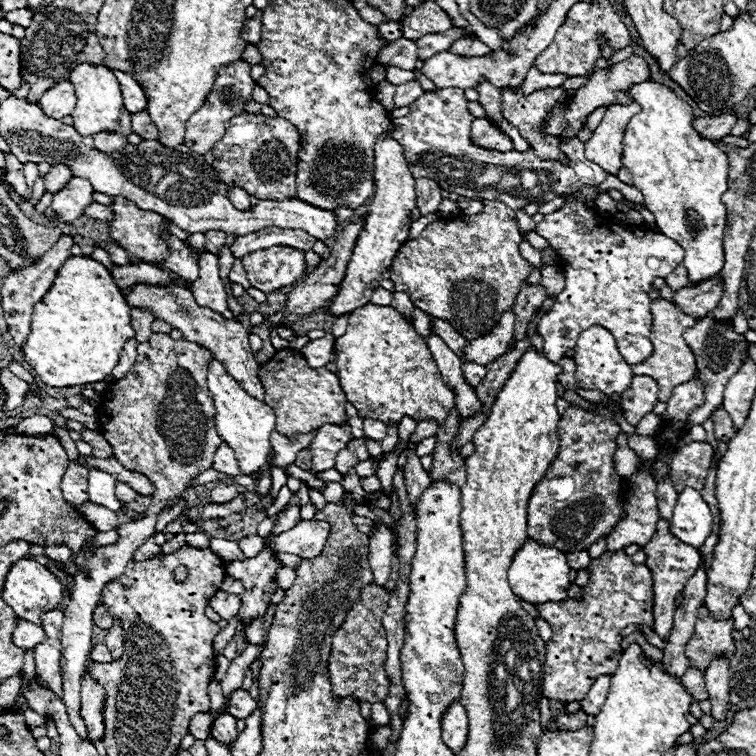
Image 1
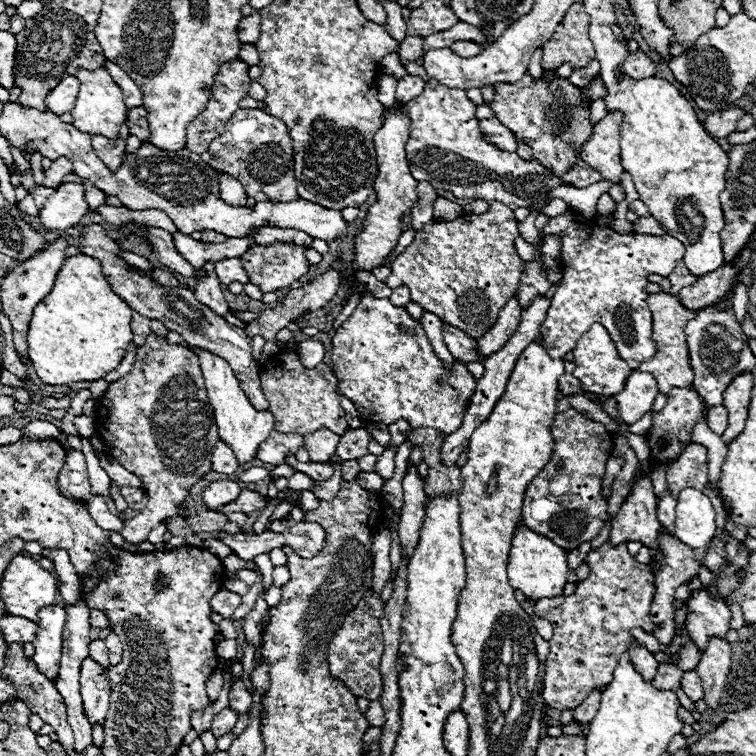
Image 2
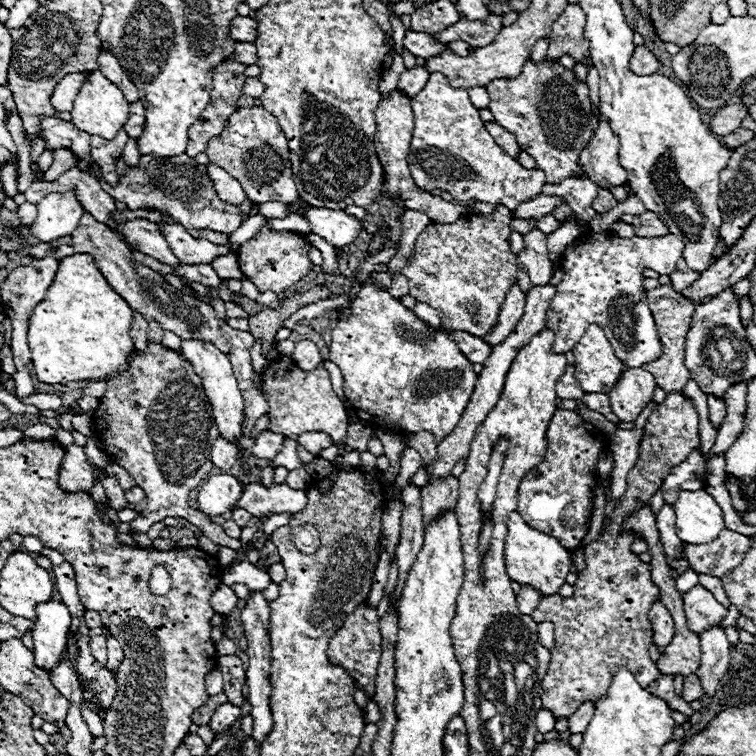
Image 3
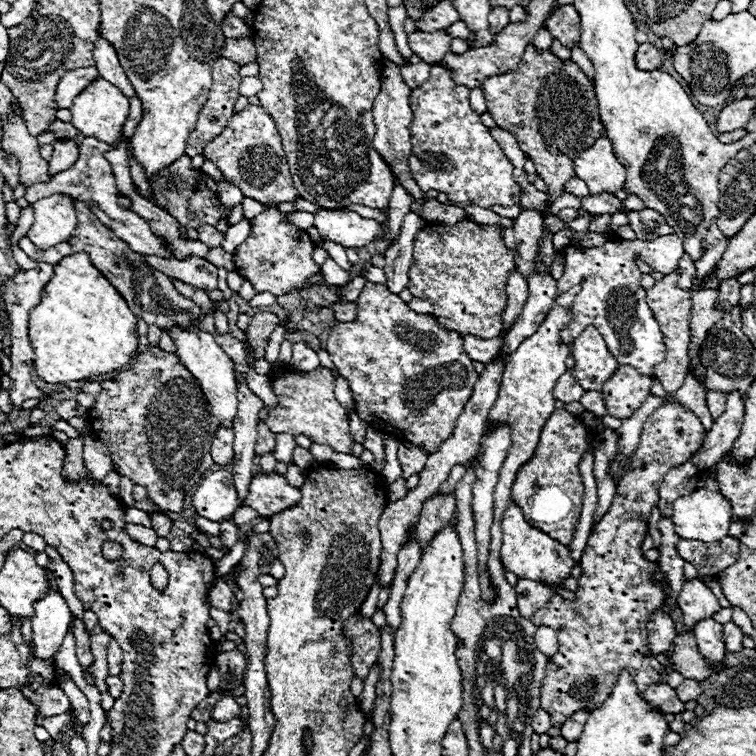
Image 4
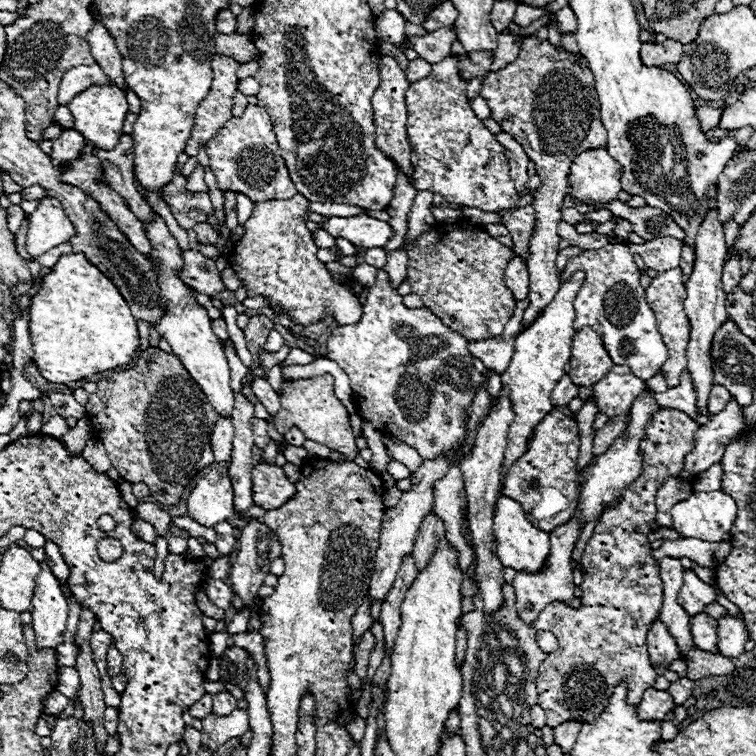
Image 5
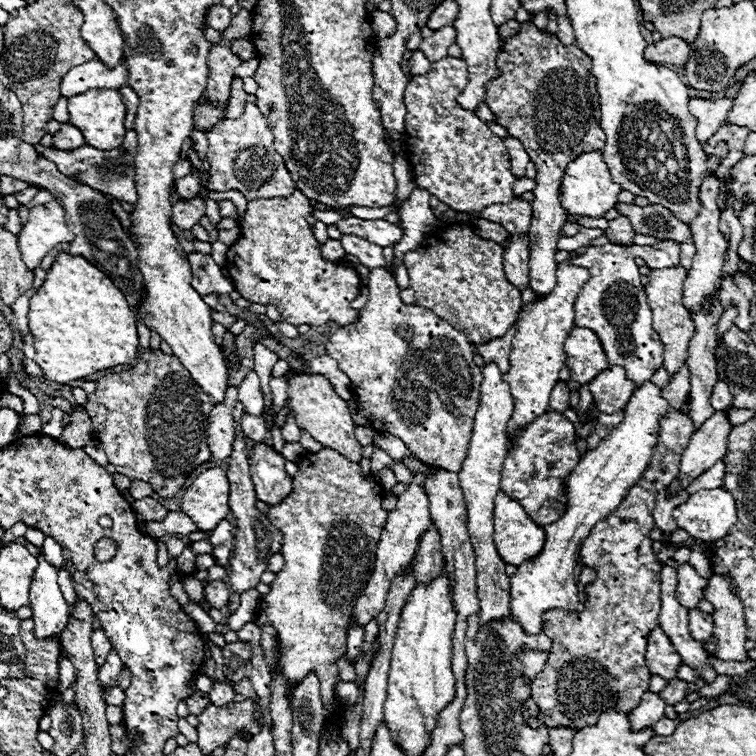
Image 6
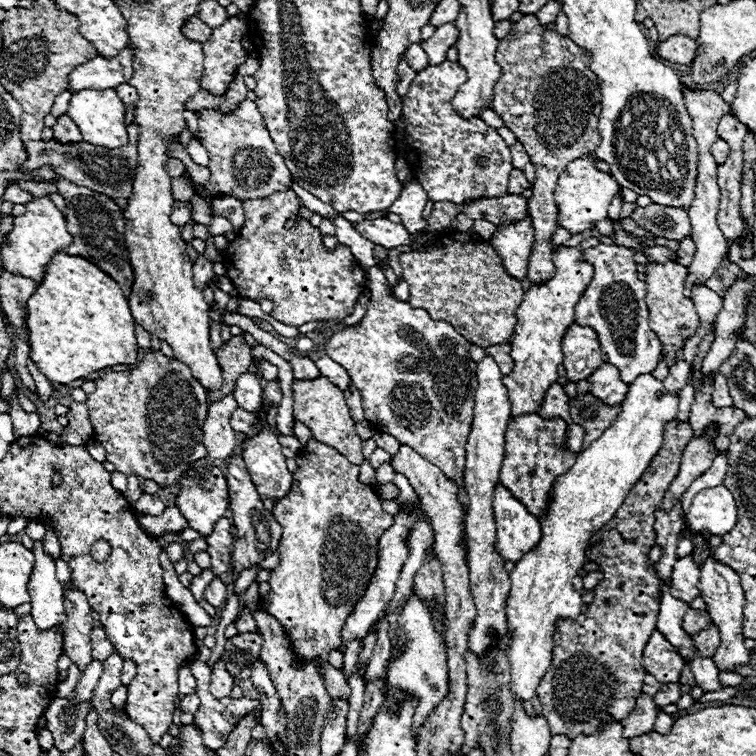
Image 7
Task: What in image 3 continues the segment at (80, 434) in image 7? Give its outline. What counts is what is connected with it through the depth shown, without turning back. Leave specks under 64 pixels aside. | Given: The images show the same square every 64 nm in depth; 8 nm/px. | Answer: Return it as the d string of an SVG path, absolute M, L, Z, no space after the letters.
M68 444L68 446L64 446L64 450L66 450L66 454L64 454L64 462L60 468L60 478L58 478L60 486L66 492L78 492L78 490L90 492L94 476L92 476L90 464L86 462L82 446Z

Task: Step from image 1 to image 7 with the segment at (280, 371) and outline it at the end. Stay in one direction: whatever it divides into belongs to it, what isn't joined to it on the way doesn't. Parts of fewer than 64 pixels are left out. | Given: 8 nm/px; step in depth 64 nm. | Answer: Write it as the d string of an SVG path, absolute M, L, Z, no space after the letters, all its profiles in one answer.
M320 376L316 380L294 380L292 384L292 396L294 396L294 418L304 422L312 436L320 440L326 446L336 448L340 454L344 454L352 464L362 464L362 440L354 428L354 420L350 416L350 410L344 402L344 392L334 386L328 378Z

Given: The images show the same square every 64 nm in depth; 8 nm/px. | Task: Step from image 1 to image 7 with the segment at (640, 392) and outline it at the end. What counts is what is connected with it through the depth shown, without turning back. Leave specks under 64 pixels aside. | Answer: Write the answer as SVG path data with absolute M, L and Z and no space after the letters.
M606 362L604 366L600 366L600 370L596 370L596 374L592 374L592 378L588 378L588 382L590 382L590 392L596 398L608 402L610 406L620 404L628 392L628 384L620 380L618 368Z

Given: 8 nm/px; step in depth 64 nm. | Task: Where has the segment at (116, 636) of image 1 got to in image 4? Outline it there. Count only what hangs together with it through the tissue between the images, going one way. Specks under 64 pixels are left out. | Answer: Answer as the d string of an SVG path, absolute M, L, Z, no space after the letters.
M110 640L108 644L108 670L110 676L120 676L122 672L122 650L116 644L116 640Z

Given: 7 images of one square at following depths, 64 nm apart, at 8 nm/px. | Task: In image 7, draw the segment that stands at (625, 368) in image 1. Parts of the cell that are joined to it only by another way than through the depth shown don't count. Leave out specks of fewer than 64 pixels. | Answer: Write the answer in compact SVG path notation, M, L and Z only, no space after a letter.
M574 322L564 334L562 350L566 378L572 382L588 378L604 362L600 356L598 336L590 326L580 326Z

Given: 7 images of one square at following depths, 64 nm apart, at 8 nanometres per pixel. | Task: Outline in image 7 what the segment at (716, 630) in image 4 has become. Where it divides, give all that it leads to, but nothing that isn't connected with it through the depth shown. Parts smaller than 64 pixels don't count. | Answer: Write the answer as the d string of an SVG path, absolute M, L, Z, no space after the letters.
M688 608L686 614L684 614L682 626L684 626L684 630L686 630L688 634L696 634L696 632L700 632L708 622L710 622L710 614L708 614L706 610Z

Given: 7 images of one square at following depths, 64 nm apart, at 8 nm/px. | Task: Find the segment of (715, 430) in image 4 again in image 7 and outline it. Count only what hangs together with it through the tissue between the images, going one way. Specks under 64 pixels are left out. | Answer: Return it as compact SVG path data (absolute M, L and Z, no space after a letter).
M708 428L704 436L692 438L692 442L686 446L686 450L682 454L682 466L678 470L678 476L670 482L670 486L666 490L666 496L662 500L662 508L664 510L672 510L674 504L676 504L676 500L682 498L682 494L688 490L688 486L698 476L702 476L710 468L712 460L720 454L708 442L712 434L714 434L714 430Z

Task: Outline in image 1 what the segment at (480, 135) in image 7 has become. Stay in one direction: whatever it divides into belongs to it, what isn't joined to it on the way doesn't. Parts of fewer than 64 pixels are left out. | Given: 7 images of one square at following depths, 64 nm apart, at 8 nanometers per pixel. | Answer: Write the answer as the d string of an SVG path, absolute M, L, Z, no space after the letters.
M436 88L432 92L424 92L420 96L420 102L412 102L410 112L402 118L402 122L396 122L398 128L392 134L404 148L404 156L406 156L406 162L410 166L412 176L414 178L432 178L442 186L442 190L456 192L456 194L472 198L472 200L504 202L512 210L524 208L526 204L542 204L542 202L548 202L556 196L576 192L584 184L596 186L596 184L604 182L608 176L598 164L586 160L584 142L580 142L578 138L572 138L572 142L562 144L562 150L568 156L566 164L542 162L534 154L534 150L530 150L530 152L516 152L516 150L498 152L498 150L488 150L488 148L480 148L480 146L472 144L472 140L470 140L472 120L474 120L474 116L468 110L468 100L464 98L464 90L460 90L460 88Z

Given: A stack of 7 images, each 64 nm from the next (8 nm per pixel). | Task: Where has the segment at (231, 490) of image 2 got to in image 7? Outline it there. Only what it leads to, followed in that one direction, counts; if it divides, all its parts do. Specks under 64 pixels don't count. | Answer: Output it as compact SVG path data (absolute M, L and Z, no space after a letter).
M204 466L196 476L182 478L176 506L192 530L208 536L216 520L228 512L224 472L218 466Z

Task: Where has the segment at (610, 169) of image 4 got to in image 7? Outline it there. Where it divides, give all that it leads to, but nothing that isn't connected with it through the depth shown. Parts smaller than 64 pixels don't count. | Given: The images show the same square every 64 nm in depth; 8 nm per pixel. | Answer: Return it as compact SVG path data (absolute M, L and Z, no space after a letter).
M580 158L574 160L558 178L558 186L556 186L556 204L560 208L560 220L558 226L566 228L572 236L580 234L584 230L592 230L596 222L606 220L608 218L608 206L614 198L614 194L618 192L618 184L616 180L606 174L606 172L598 172L590 160Z

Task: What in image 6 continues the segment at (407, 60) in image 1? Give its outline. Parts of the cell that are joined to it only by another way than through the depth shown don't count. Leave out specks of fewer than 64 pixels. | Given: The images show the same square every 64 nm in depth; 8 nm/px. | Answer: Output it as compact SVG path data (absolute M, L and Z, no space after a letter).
M444 26L440 30L434 30L430 38L424 38L418 48L430 62L438 62L440 58L448 56L448 48L454 44L454 40L456 40L454 26Z

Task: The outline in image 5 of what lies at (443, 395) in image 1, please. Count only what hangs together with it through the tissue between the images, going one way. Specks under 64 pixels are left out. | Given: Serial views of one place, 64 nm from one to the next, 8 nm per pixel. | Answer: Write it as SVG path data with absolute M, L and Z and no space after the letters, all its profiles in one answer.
M378 270L376 282L368 288L366 302L362 304L362 318L350 326L338 326L328 338L326 356L348 374L358 404L358 412L364 420L372 422L378 432L392 434L418 450L424 460L438 458L440 454L452 454L466 440L466 408L472 404L478 386L484 376L474 368L474 356L468 350L468 340L456 330L448 328L428 308L406 308L402 296L392 288L384 270Z

